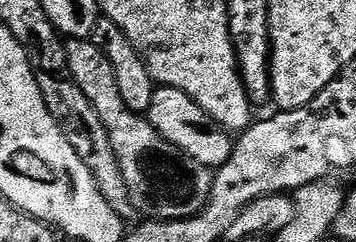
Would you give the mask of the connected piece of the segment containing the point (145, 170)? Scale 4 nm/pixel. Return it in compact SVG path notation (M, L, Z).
M66 40L65 54L69 70L79 91L83 91L83 95L87 95L87 103L91 103L91 107L95 107L95 115L99 115L99 119L103 119L103 127L107 127L107 135L111 139L115 159L123 171L123 179L127 179L127 191L138 214L146 213L144 215L146 218L159 221L179 221L183 217L197 216L208 205L209 195L213 192L211 170L195 163L195 159L191 159L186 153L164 141L159 135L159 131L155 131L155 127L151 127L148 119L142 114L131 111L127 107L127 103L123 103L123 95L119 95L119 83L115 83L115 71L111 67L107 55L103 55L103 51L99 47L95 47L92 40Z

